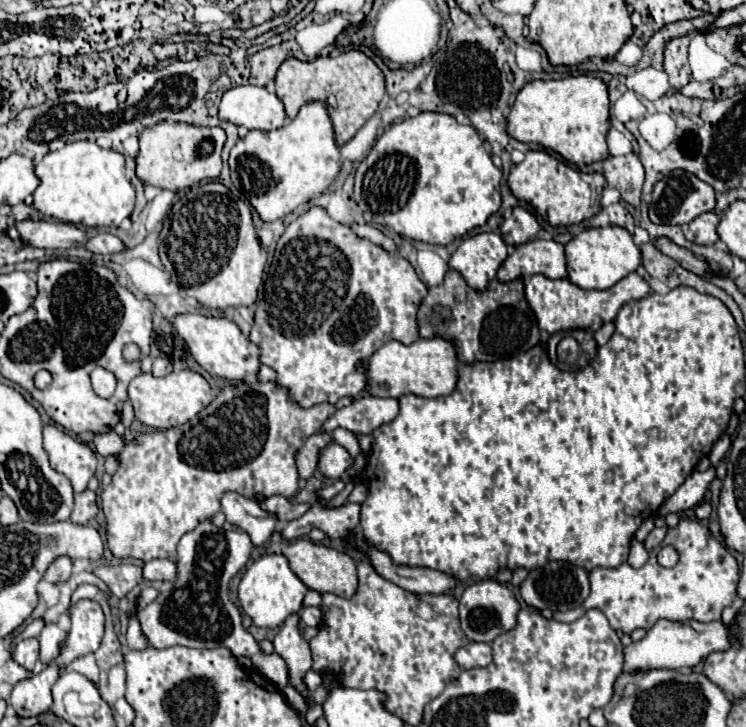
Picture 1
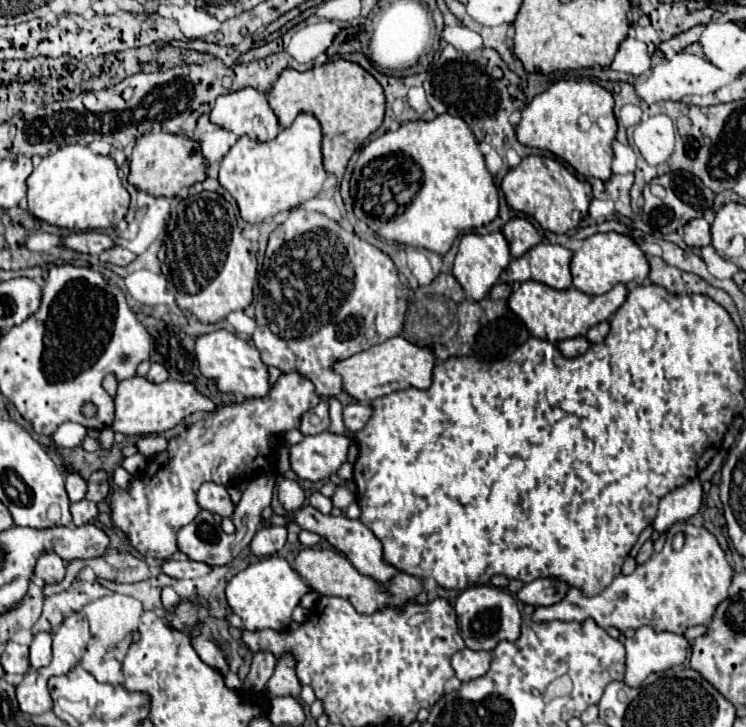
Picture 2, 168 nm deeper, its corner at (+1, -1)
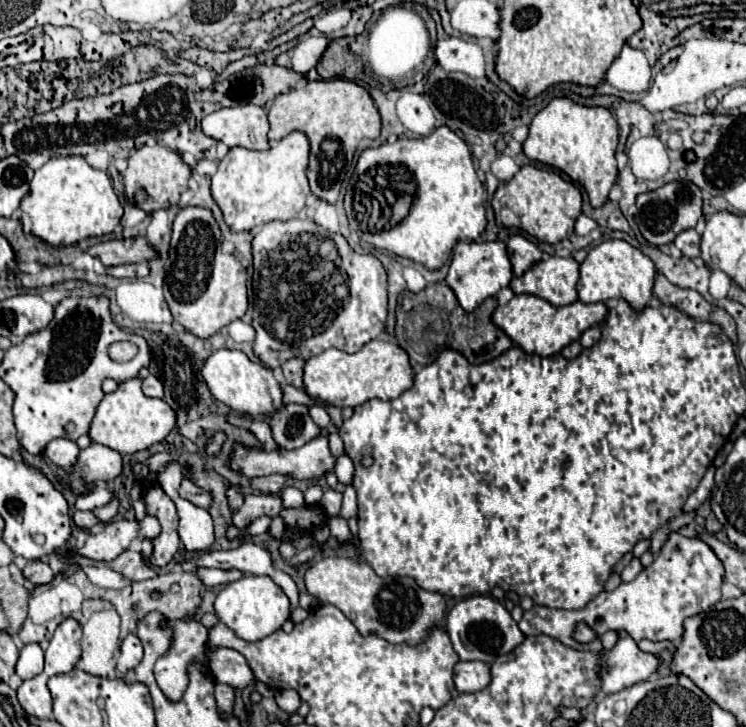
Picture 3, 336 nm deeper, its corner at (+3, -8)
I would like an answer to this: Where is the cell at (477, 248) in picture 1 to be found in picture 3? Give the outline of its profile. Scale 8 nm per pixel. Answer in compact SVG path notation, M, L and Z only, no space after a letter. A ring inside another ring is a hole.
M459 242L453 248L453 258L445 284L455 292L461 308L465 312L473 312L485 298L495 296L501 288L507 288L511 278L513 270L503 242Z

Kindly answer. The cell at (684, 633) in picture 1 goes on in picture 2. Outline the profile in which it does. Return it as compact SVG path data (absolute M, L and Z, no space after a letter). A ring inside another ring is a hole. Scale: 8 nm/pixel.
M649 625L639 627L635 635L625 641L625 683L629 687L639 687L651 673L681 665L687 659L689 647L691 643L683 635L667 631L655 633Z

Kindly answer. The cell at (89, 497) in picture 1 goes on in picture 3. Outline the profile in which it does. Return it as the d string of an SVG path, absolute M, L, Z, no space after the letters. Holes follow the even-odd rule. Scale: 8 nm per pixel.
M75 512L73 514L73 522L79 526L79 528L83 528L83 530L89 530L91 526L95 526L99 520L97 520L97 516L93 514L93 512Z

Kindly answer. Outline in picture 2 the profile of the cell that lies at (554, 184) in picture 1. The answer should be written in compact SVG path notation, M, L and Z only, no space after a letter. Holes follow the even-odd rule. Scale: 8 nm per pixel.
M529 155L515 169L509 169L501 181L501 189L511 209L533 215L543 229L553 233L567 233L575 229L587 215L593 197L587 181L579 181L559 161L541 155Z

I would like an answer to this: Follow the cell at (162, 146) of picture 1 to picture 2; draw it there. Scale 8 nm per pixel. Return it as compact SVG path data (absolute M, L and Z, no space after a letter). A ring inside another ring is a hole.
M165 131L143 135L135 143L129 167L131 173L127 181L139 191L155 197L175 197L183 187L191 187L207 179L207 163L201 153L201 143Z

